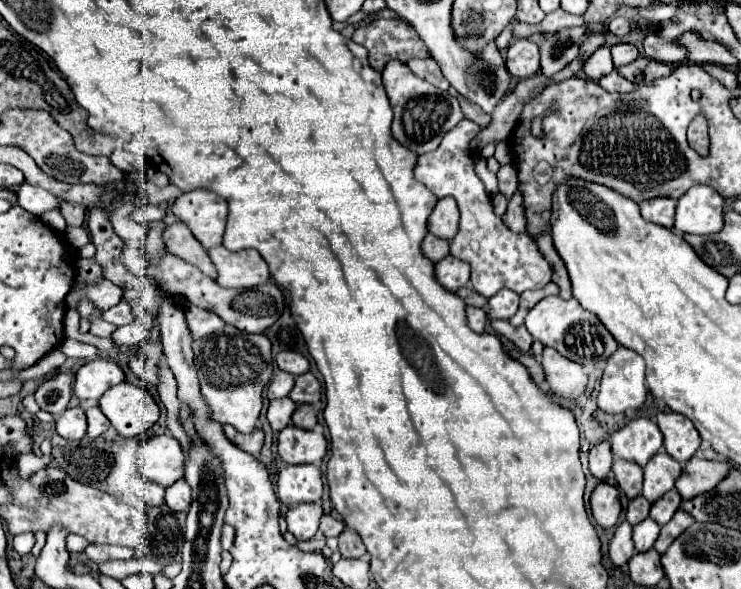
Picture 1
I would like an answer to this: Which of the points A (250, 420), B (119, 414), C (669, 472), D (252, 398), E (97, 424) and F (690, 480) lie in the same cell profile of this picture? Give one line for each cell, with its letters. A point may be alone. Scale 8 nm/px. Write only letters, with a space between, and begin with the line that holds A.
A D
B
C
E
F

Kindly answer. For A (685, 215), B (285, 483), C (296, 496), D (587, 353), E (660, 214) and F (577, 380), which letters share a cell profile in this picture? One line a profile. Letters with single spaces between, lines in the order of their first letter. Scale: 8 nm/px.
A
B C
D
E
F

